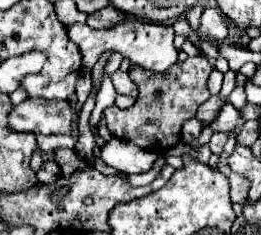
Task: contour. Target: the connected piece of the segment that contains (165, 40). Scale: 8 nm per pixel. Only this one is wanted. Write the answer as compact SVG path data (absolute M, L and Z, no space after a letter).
M127 18L127 20L123 20L111 28L105 28L105 30L95 30L95 28L89 28L87 24L81 24L81 22L67 24L65 30L67 30L69 40L73 40L79 46L79 50L83 54L83 68L85 70L91 70L103 52L119 52L127 60L131 60L131 64L137 64L137 66L153 70L153 72L165 72L169 66L173 66L177 62L177 50L173 46L173 28L171 26Z

